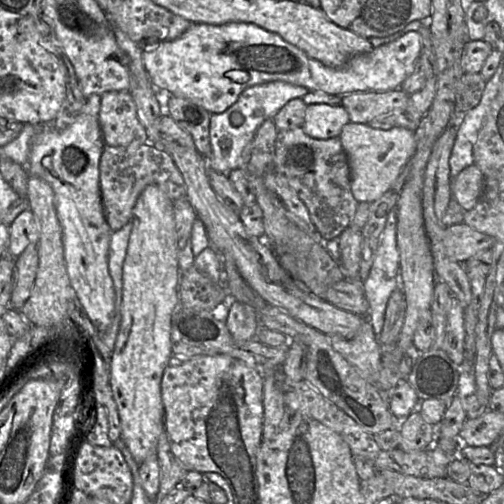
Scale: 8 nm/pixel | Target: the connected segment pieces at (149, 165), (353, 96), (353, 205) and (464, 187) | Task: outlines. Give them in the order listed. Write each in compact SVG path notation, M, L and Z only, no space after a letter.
M153 144L105 145L99 162L99 172L104 215L113 231L131 224L136 201L148 185L157 185L173 201L187 195L185 182L172 157Z
M401 88L386 92L353 92L341 97L341 105L350 117L349 122L360 124L369 124L391 111L405 112L408 101L409 94Z
M302 127L280 130L275 142L274 166L305 204L323 238L338 238L354 221L358 201L351 192L350 166L338 137L315 139L308 136Z
M472 164L451 179L452 196L464 211L471 210L483 193L484 183L483 173L476 164Z

